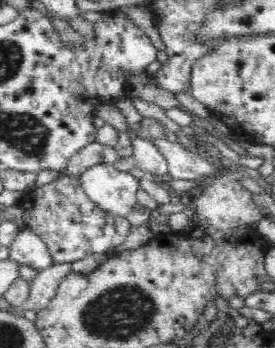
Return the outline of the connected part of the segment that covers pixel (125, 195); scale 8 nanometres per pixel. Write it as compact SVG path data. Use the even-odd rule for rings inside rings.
M113 164L91 166L84 174L79 175L79 181L88 198L114 218L127 219L134 209L140 208L138 199L136 199L139 181L131 173L119 171Z

